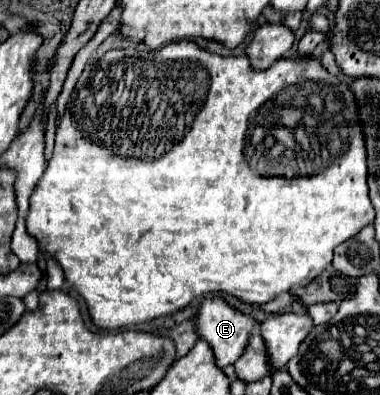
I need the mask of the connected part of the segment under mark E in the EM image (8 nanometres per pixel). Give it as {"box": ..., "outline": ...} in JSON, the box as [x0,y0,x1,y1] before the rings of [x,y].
{"box":[197,297,259,367],"outline":[[[213,297],[213,299],[201,301],[199,315],[197,315],[197,331],[213,347],[219,367],[229,367],[241,357],[241,351],[245,351],[245,343],[249,343],[249,335],[253,335],[253,331],[257,327],[259,327],[257,319],[237,311],[223,297]]]}

